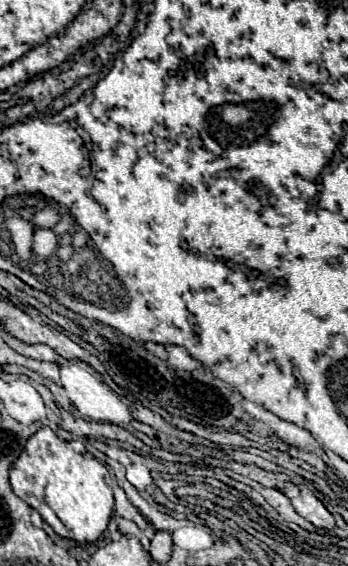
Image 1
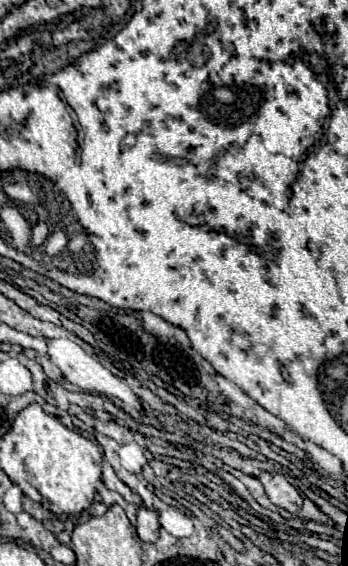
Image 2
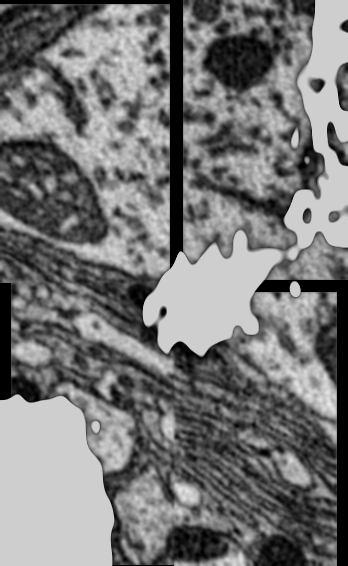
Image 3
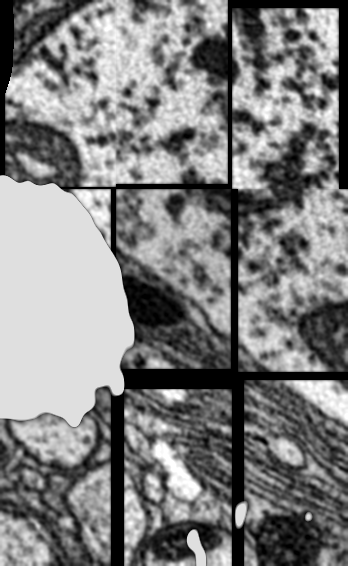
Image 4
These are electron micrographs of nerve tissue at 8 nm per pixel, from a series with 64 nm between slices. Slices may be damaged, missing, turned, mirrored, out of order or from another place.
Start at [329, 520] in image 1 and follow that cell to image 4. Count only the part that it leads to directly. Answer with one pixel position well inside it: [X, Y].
[288, 452]

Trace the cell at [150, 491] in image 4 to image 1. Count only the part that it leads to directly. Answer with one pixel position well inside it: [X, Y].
[161, 549]

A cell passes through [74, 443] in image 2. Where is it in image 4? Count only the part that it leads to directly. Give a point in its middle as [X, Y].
[62, 437]

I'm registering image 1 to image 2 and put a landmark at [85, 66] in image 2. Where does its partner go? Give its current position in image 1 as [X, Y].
[93, 94]

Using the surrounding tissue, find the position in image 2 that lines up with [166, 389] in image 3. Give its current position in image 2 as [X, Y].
[131, 423]

